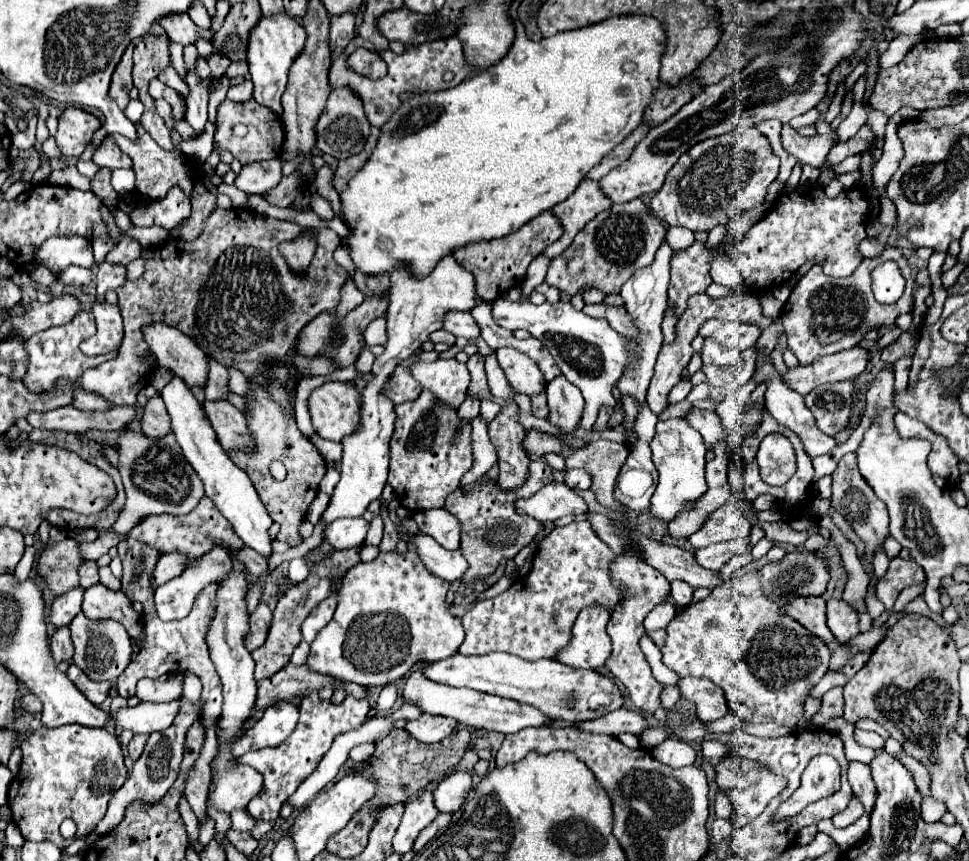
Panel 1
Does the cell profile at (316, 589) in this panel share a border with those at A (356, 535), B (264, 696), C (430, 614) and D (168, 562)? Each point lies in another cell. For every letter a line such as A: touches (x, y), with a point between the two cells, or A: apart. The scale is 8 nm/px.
A: touches (348, 549)
B: touches (273, 674)
C: touches (351, 567)
D: apart

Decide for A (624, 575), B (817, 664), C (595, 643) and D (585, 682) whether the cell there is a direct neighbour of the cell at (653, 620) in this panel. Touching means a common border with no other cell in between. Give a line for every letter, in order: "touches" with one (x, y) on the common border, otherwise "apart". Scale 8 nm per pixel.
A: touches (646, 616)
B: touches (673, 615)
C: apart
D: apart

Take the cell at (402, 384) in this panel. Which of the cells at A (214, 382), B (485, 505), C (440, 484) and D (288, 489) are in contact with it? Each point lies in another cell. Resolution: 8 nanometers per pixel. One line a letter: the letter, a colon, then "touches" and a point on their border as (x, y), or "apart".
A: apart
B: apart
C: touches (409, 400)
D: apart

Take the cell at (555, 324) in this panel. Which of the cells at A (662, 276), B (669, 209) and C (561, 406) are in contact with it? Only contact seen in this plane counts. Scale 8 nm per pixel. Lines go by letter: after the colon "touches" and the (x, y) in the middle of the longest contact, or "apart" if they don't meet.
A: touches (636, 351)
B: apart
C: touches (581, 394)

